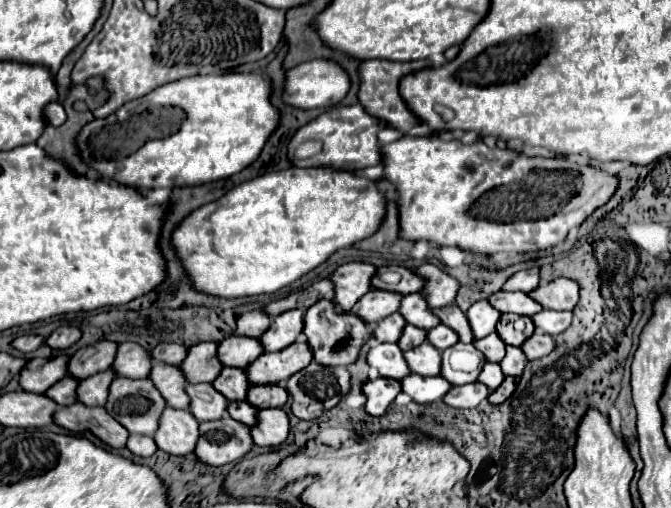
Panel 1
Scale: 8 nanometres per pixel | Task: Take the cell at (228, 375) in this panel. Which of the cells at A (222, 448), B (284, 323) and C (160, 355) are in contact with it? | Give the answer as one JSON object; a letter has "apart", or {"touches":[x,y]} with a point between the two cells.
{"A":"apart","B":"apart","C":"apart"}

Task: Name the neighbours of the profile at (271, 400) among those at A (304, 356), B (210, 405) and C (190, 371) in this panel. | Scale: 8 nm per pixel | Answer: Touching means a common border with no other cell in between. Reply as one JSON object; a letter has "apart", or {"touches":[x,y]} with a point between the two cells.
{"A":{"touches":[266,384]},"B":"apart","C":"apart"}

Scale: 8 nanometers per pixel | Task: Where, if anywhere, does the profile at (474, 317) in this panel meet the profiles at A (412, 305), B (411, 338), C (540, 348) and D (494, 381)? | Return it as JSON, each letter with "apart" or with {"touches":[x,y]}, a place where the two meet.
{"A":"apart","B":"apart","C":"apart","D":"apart"}

